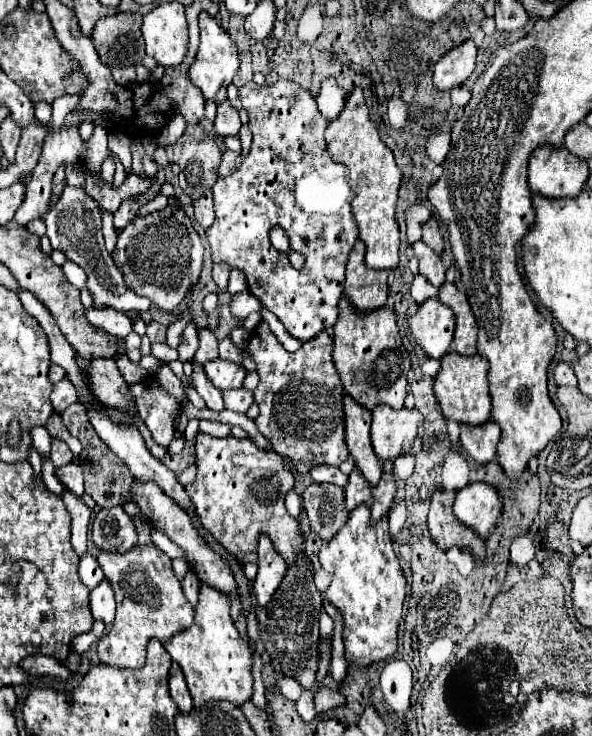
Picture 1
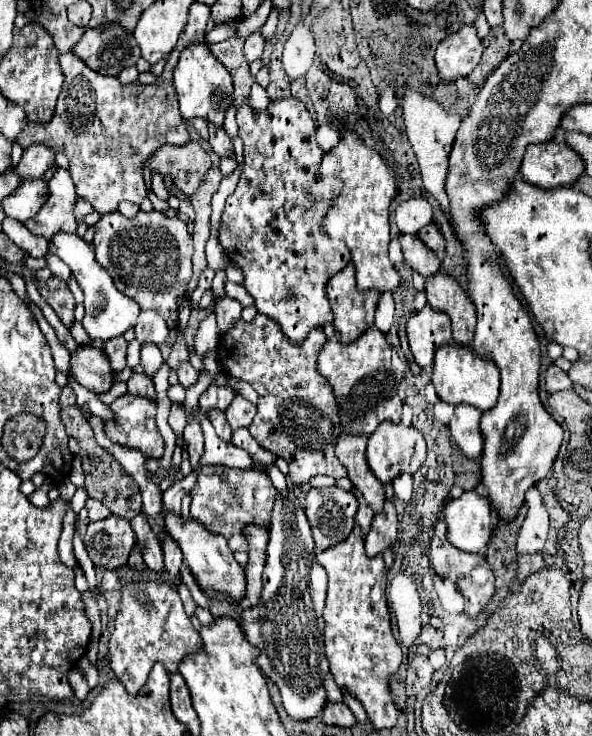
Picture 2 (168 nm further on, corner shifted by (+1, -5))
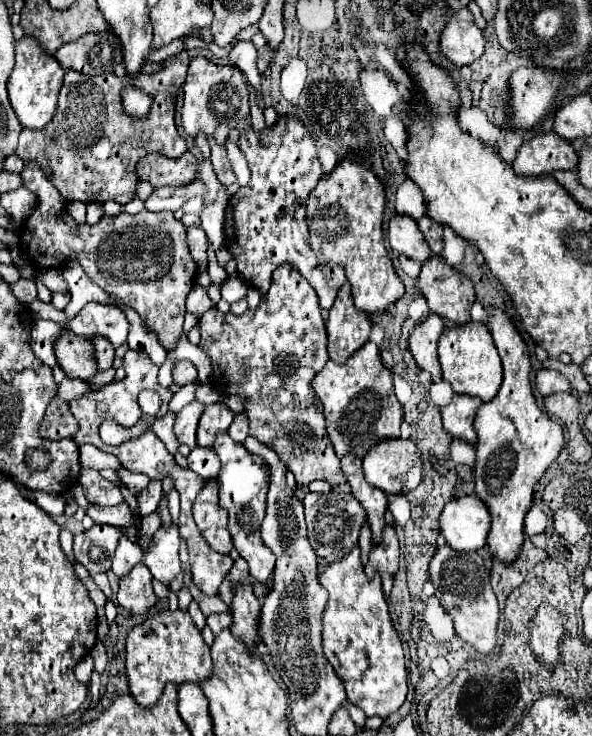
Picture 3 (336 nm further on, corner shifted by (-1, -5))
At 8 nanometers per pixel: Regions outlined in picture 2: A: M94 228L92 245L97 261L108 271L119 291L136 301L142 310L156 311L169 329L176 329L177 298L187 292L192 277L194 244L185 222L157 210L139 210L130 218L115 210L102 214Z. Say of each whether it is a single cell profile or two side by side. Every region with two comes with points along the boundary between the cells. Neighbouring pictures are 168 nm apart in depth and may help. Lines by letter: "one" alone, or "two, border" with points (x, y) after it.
A: one

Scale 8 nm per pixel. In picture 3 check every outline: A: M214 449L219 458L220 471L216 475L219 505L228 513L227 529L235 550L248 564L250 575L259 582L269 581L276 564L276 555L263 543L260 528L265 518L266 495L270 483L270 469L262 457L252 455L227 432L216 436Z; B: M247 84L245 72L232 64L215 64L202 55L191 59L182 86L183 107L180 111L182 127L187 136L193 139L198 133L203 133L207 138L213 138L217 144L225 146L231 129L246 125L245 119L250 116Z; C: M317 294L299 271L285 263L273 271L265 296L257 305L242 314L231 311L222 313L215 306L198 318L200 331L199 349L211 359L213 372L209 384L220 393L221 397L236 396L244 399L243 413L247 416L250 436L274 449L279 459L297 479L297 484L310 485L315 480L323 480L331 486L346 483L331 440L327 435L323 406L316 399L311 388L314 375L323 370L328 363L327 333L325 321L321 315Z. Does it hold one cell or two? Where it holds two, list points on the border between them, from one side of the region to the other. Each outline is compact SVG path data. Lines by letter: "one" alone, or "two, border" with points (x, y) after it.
A: one
B: one
C: one

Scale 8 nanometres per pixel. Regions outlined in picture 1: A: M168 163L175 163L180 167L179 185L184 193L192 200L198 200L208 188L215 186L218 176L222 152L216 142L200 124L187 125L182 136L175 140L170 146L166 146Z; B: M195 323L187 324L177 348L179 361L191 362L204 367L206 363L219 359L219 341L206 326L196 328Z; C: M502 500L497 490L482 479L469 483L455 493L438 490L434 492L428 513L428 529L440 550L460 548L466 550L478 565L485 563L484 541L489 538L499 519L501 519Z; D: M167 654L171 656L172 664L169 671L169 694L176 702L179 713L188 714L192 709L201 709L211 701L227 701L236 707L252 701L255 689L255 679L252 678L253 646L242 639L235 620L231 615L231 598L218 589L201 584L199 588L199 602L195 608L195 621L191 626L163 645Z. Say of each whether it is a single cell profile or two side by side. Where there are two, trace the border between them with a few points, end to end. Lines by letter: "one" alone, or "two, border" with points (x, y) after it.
A: one
B: two, border (198, 329), (198, 347), (191, 361)
C: two, border (455, 493), (451, 507), (452, 513), (483, 541)
D: two, border (172, 661), (181, 669), (192, 705), (195, 708)

